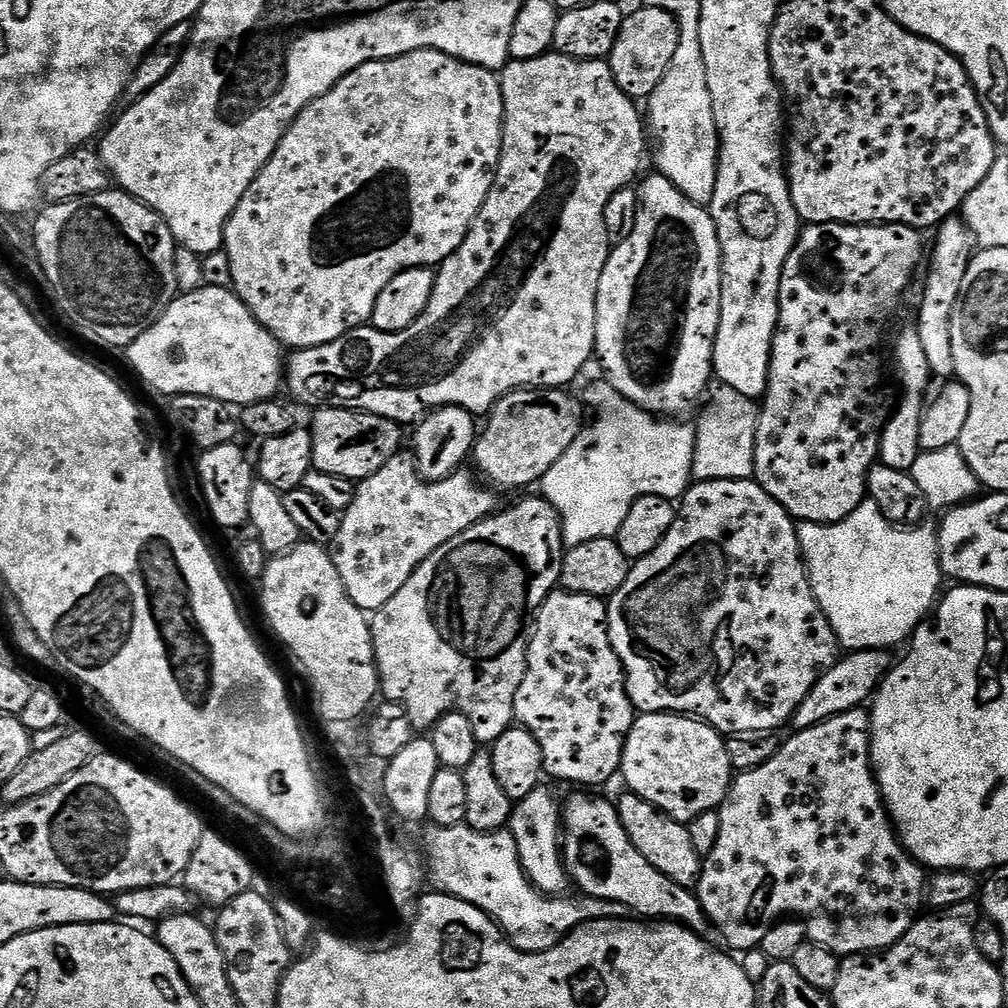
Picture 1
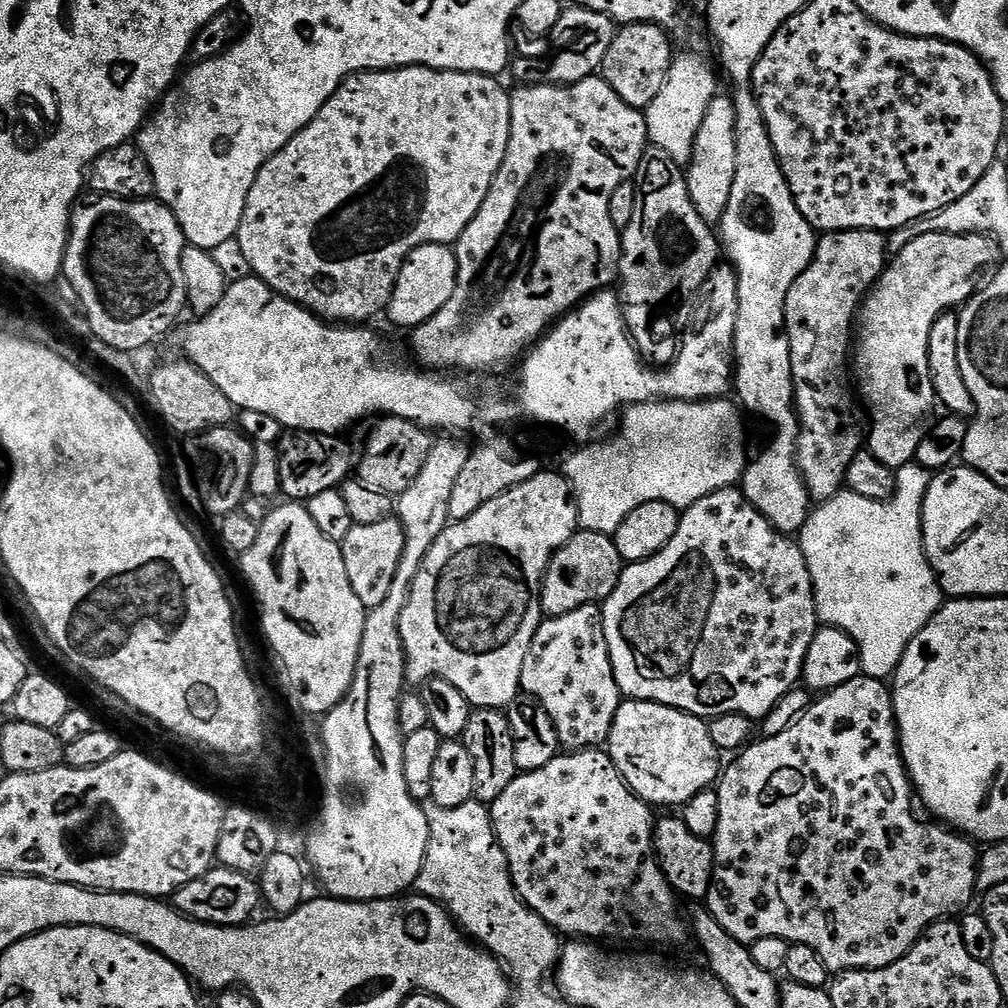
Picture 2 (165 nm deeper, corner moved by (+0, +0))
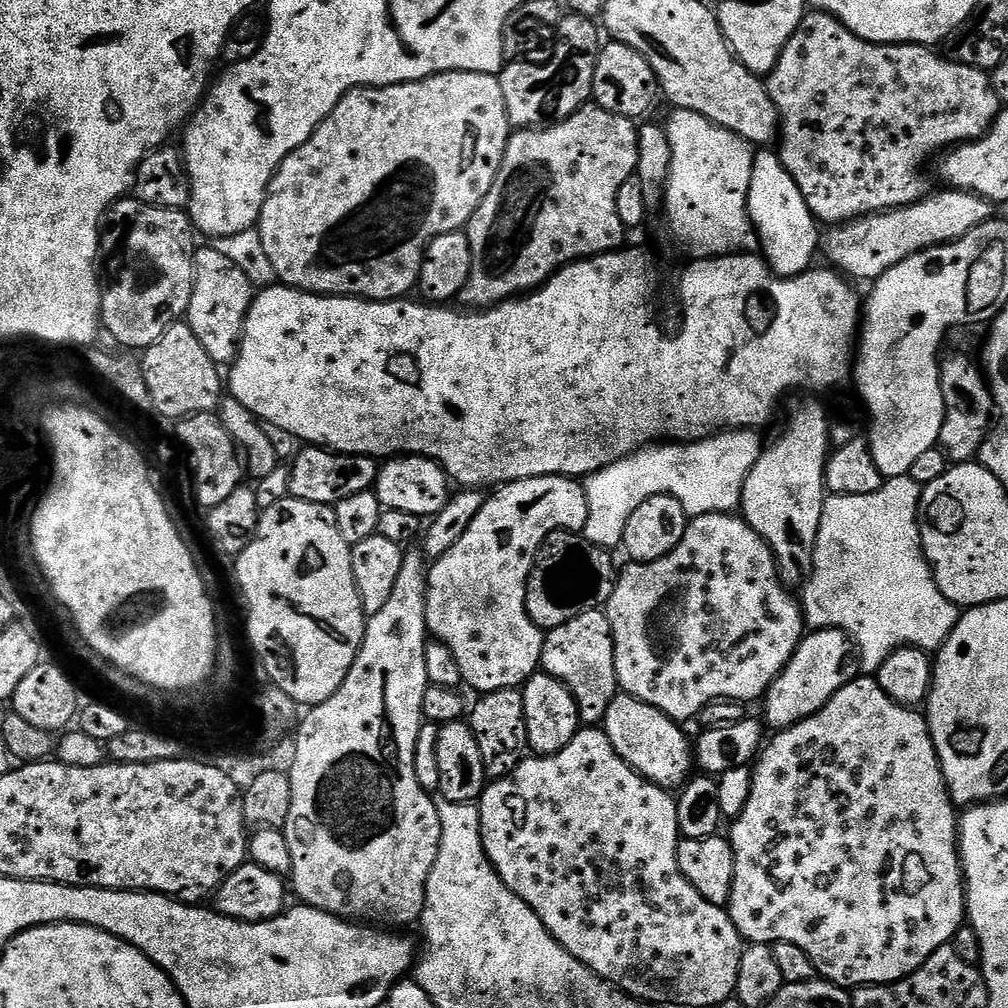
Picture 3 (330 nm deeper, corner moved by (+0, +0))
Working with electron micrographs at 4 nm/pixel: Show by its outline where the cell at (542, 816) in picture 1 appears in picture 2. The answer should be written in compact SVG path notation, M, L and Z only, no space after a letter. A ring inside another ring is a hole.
M585 750L582 752L568 752L567 754L561 754L553 758L546 766L542 766L542 770L534 770L533 772L520 772L517 775L514 782L510 782L510 786L506 788L505 793L502 794L502 798L498 798L490 806L490 815L492 817L492 825L496 831L496 842L502 846L502 850L506 854L506 862L508 863L508 869L512 875L512 884L516 888L517 894L520 895L521 900L532 908L537 914L539 914L545 922L548 923L550 928L555 928L557 933L564 938L575 938L580 942L608 942L604 940L621 940L624 944L661 944L662 947L668 948L671 944L684 944L687 940L690 940L690 924L680 913L681 901L678 899L678 894L670 886L670 882L664 877L664 872L660 869L660 857L656 854L656 821L657 817L654 813L653 805L647 804L642 798L638 798L630 790L630 786L622 778L622 774L618 774L618 770L614 766L614 762L608 756L607 751L604 750Z

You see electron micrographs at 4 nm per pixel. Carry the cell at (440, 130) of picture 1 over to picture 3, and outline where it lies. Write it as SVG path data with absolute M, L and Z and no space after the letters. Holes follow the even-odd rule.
M437 72L434 76L427 76L425 80L418 80L410 84L391 84L385 88L353 88L351 92L347 92L344 97L341 98L338 102L338 106L334 106L334 110L331 114L316 127L312 137L302 146L298 146L298 150L291 152L291 154L281 162L279 170L276 171L276 177L273 178L272 184L268 187L268 196L264 200L264 205L260 211L258 231L262 238L262 246L266 246L266 255L270 258L270 266L274 266L274 270L276 271L277 281L279 281L281 285L289 288L296 288L299 292L315 292L318 296L358 296L361 300L383 301L398 300L407 297L409 293L411 293L408 291L410 291L411 288L413 291L413 289L419 285L424 252L430 246L430 242L434 242L434 238L438 238L442 234L461 231L478 210L482 198L486 198L486 194L490 194L490 186L494 186L494 178L498 174L498 170L502 166L502 158L506 154L509 135L510 125L508 115L506 114L506 98L502 98L502 86L500 85L499 76L478 74L477 72Z

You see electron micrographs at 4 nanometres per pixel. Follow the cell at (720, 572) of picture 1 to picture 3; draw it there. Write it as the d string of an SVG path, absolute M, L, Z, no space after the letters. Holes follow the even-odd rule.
M715 512L714 514L706 514L705 516L691 517L688 522L686 534L682 538L682 542L678 542L678 546L674 546L674 550L670 550L670 554L666 554L662 558L658 558L649 564L638 564L632 562L627 566L629 568L626 569L625 572L623 569L623 571L619 573L614 594L610 599L608 599L606 605L608 621L612 627L612 637L614 638L614 650L616 651L616 682L617 685L627 693L627 695L633 696L635 700L642 701L643 704L654 706L659 710L659 712L665 712L666 715L674 721L685 722L684 720L690 719L691 716L692 719L699 717L700 711L702 711L710 702L714 702L715 700L738 700L741 702L749 702L748 700L756 700L756 702L763 701L765 694L768 692L768 687L770 687L770 685L772 685L782 674L782 670L786 665L788 665L790 658L796 652L796 647L800 645L801 640L803 640L806 635L806 625L804 622L801 601L797 599L797 597L795 600L795 598L788 593L791 591L789 591L785 584L780 580L780 575L776 569L776 560L772 557L772 551L770 550L768 543L764 541L761 536L757 534L755 530L753 530L739 515L729 514L727 512Z

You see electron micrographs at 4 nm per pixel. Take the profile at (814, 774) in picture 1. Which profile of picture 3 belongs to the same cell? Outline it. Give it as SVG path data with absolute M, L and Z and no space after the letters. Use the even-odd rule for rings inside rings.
M868 674L857 675L855 680L851 680L846 686L842 686L832 697L830 702L826 702L826 706L822 706L820 712L815 712L810 718L799 720L797 724L792 725L775 733L776 737L769 739L763 745L762 751L759 753L758 759L755 761L754 767L751 769L752 785L750 786L750 794L746 798L746 806L742 806L742 814L738 814L731 821L732 833L730 839L732 841L732 849L734 850L734 882L730 890L730 898L726 905L728 917L734 922L734 926L739 930L741 937L748 944L771 944L773 946L782 942L790 942L794 946L798 946L798 950L806 950L806 954L810 958L810 962L814 962L817 973L823 979L829 980L831 984L838 984L842 988L855 990L861 986L870 984L892 984L895 980L901 980L910 975L914 970L918 970L926 962L926 958L930 958L930 954L934 954L934 950L951 945L952 939L956 937L959 928L965 927L966 913L964 910L964 871L960 868L960 833L958 831L958 808L952 803L952 795L948 793L948 783L942 774L942 766L940 759L936 753L936 747L932 741L932 735L928 729L927 719L923 715L918 714L919 711L913 710L911 707L904 707L899 702L892 700L887 696L886 691L876 678Z

